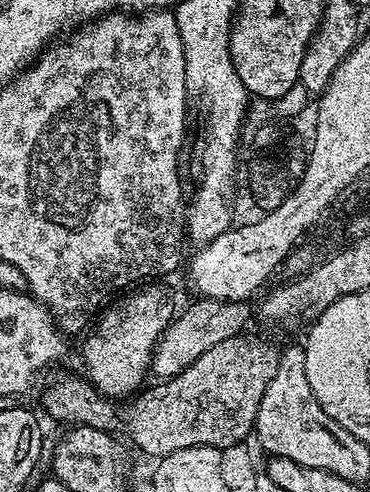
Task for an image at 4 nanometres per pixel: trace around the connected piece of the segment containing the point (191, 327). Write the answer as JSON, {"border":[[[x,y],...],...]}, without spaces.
{"border":[[[202,298],[197,302],[199,304],[194,304],[191,308],[184,309],[183,312],[181,309],[180,314],[175,315],[167,328],[162,331],[162,336],[154,347],[149,371],[155,372],[159,381],[171,380],[172,377],[178,376],[192,362],[196,362],[196,358],[200,358],[200,354],[212,350],[212,346],[216,346],[228,338],[239,335],[245,329],[242,327],[245,326],[250,312],[252,316],[252,308],[249,308],[250,304],[246,300],[215,302]]]}

